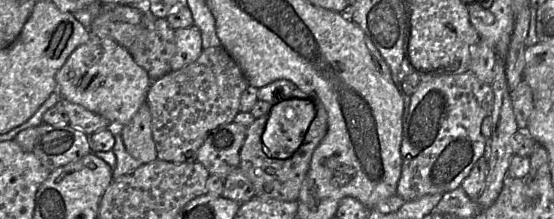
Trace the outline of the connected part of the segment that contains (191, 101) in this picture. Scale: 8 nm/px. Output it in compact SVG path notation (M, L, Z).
M223 46L203 49L195 62L152 81L147 94L147 103L151 113L152 137L158 159L173 163L197 160L198 150L208 133L220 125L233 122L237 113L241 111L241 96L249 85L240 66Z

